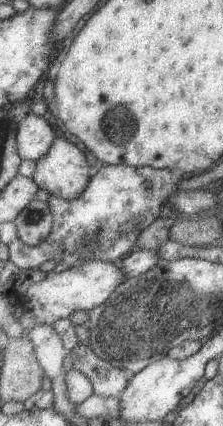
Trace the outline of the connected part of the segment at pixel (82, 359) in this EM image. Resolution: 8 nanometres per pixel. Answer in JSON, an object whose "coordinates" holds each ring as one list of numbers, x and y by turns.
{"coordinates":[[81,343,70,352,73,368,90,378,95,392,100,396,120,397,132,375,127,370,114,368,108,361,100,358,91,346]]}

